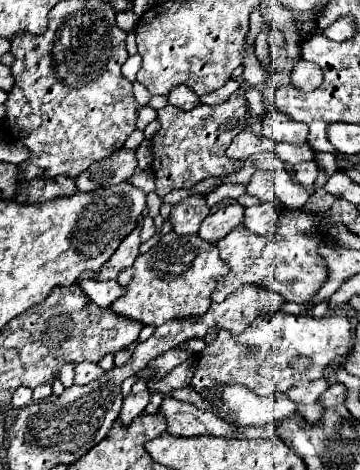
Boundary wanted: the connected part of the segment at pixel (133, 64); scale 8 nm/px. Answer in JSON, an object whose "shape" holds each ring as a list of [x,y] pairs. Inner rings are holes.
{"shape":[[[136,53],[136,55],[132,55],[130,59],[126,59],[126,63],[122,65],[122,73],[124,73],[124,77],[128,79],[128,81],[134,81],[136,79],[136,73],[140,71],[140,65],[142,65],[142,57]]]}

